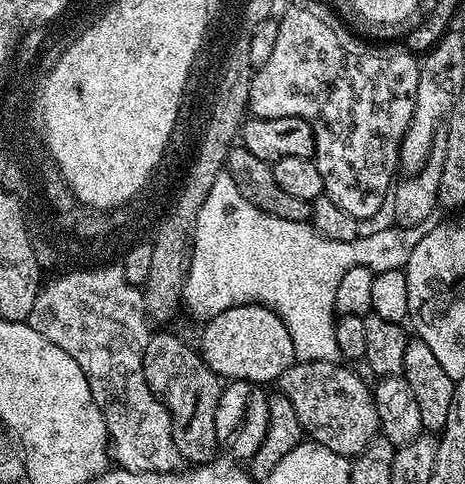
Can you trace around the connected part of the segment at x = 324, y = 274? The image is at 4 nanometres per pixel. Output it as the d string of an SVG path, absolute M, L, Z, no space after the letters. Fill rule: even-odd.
M222 178L214 187L201 216L199 234L207 234L211 238L211 234L217 232L217 242L199 246L199 259L185 278L184 309L189 309L198 318L198 323L204 324L210 318L219 316L219 312L227 312L232 306L265 306L275 311L279 320L283 320L287 332L291 332L291 344L295 348L295 359L299 362L337 362L342 357L336 344L335 288L339 288L343 272L356 266L374 272L404 270L407 260L411 260L411 252L415 252L415 244L419 244L419 240L423 240L423 236L427 236L429 231L429 226L425 224L388 224L389 226L375 231L374 234L362 233L353 242L331 240L314 230L308 221L292 222L261 211L243 198L232 179L226 178Z

